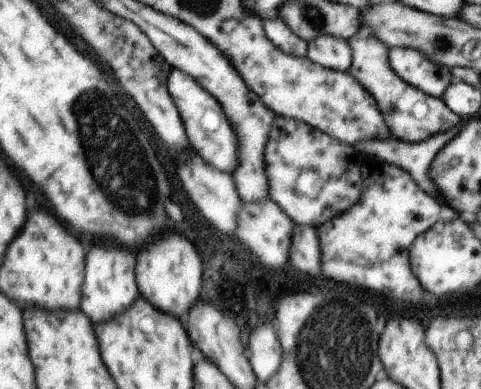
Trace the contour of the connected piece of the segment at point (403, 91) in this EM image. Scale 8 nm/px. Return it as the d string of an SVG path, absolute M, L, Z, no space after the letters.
M361 25L353 37L347 39L353 51L351 69L347 69L351 77L374 97L378 109L382 111L386 125L390 127L390 136L393 139L407 143L419 143L435 137L439 133L447 133L457 127L461 119L452 113L441 99L430 97L415 87L404 83L389 67L388 49L375 39L367 25Z

